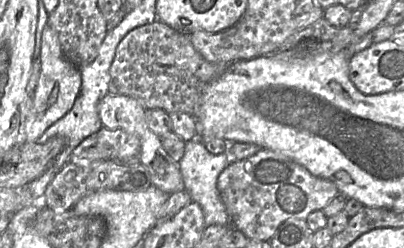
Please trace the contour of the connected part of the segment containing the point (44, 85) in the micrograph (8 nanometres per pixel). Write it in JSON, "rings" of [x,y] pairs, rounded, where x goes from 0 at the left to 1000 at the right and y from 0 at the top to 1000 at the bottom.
{"rings":[[[116,97],[101,145],[101,290],[84,363],[77,456],[57,500],[57,569],[89,577],[97,552],[181,427],[200,359],[200,298],[193,270],[158,218],[139,125]]]}

